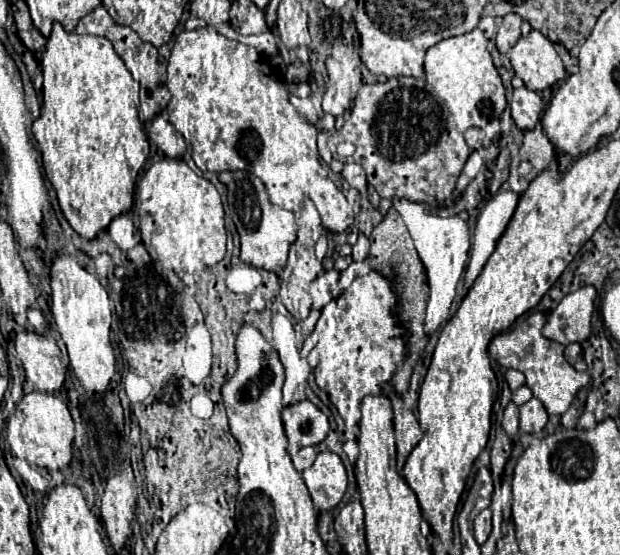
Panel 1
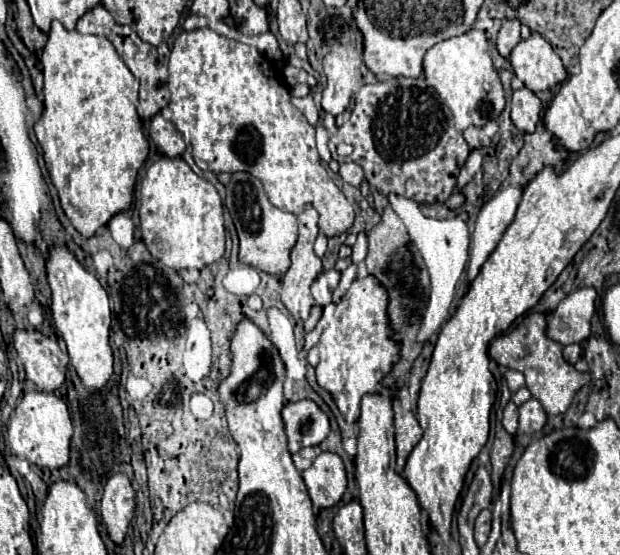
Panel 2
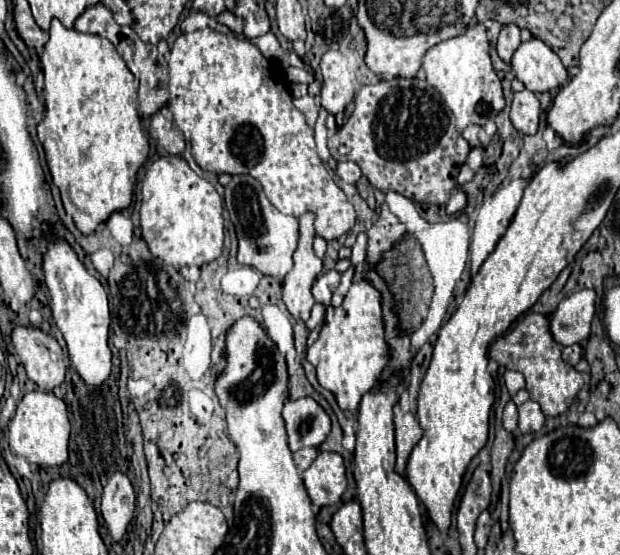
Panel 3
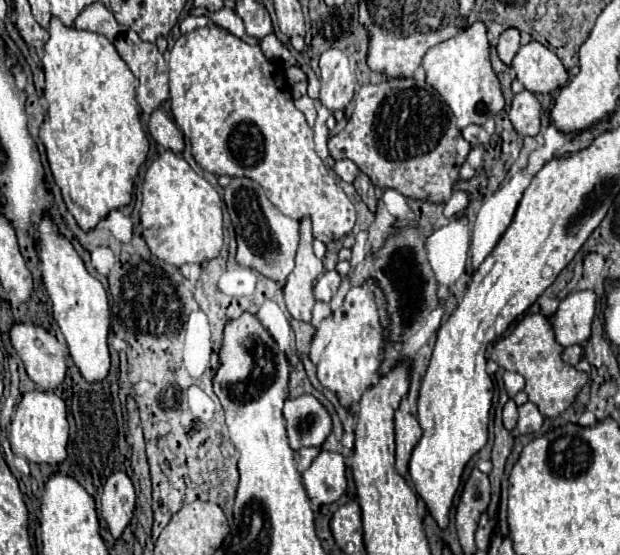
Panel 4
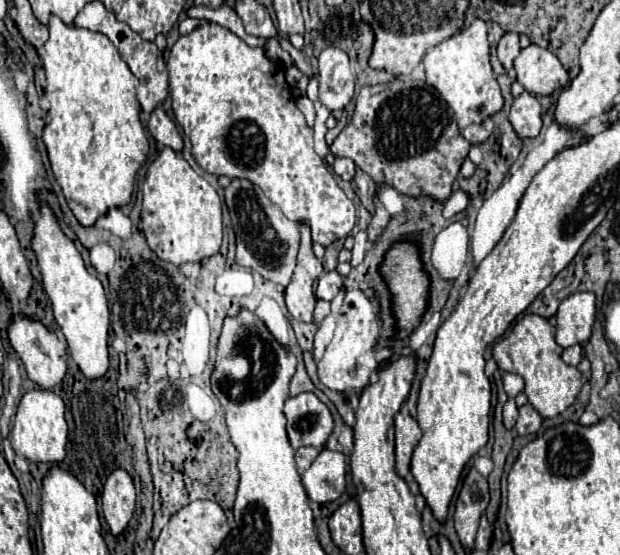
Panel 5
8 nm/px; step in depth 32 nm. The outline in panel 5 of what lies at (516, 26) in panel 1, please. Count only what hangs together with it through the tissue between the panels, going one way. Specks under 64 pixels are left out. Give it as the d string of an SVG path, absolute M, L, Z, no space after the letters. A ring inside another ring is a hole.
M504 34L498 44L498 60L504 66L504 70L512 70L514 58L520 54L520 44L516 34Z

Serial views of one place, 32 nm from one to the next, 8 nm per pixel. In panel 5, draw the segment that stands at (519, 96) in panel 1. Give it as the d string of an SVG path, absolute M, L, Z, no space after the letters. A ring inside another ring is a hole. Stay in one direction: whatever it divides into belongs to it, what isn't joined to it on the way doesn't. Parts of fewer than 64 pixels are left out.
M528 92L520 94L518 98L514 98L508 120L520 138L536 138L542 128L540 102Z

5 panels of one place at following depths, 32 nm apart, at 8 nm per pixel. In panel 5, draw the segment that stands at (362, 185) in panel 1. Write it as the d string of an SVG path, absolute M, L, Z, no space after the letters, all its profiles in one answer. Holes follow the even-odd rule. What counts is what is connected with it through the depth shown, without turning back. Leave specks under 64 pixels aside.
M336 158L332 164L332 170L342 178L342 180L352 180L354 178L354 168L356 164L350 158Z

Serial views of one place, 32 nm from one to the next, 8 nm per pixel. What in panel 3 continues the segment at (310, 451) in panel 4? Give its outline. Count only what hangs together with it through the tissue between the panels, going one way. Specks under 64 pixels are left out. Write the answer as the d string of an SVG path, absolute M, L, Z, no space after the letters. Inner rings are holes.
M302 448L294 452L294 462L296 462L298 472L304 472L314 462L316 456L318 456L318 448Z

